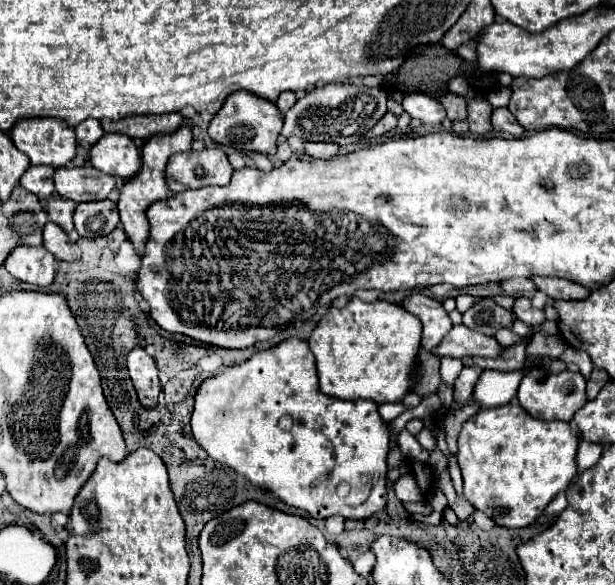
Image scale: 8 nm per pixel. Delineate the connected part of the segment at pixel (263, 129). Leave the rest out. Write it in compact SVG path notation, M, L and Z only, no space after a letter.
M239 90L227 98L223 108L213 116L209 124L209 136L223 146L237 148L241 152L261 152L265 156L273 156L277 152L275 142L283 126L283 116L273 102L259 98L257 94L247 94L247 90Z

